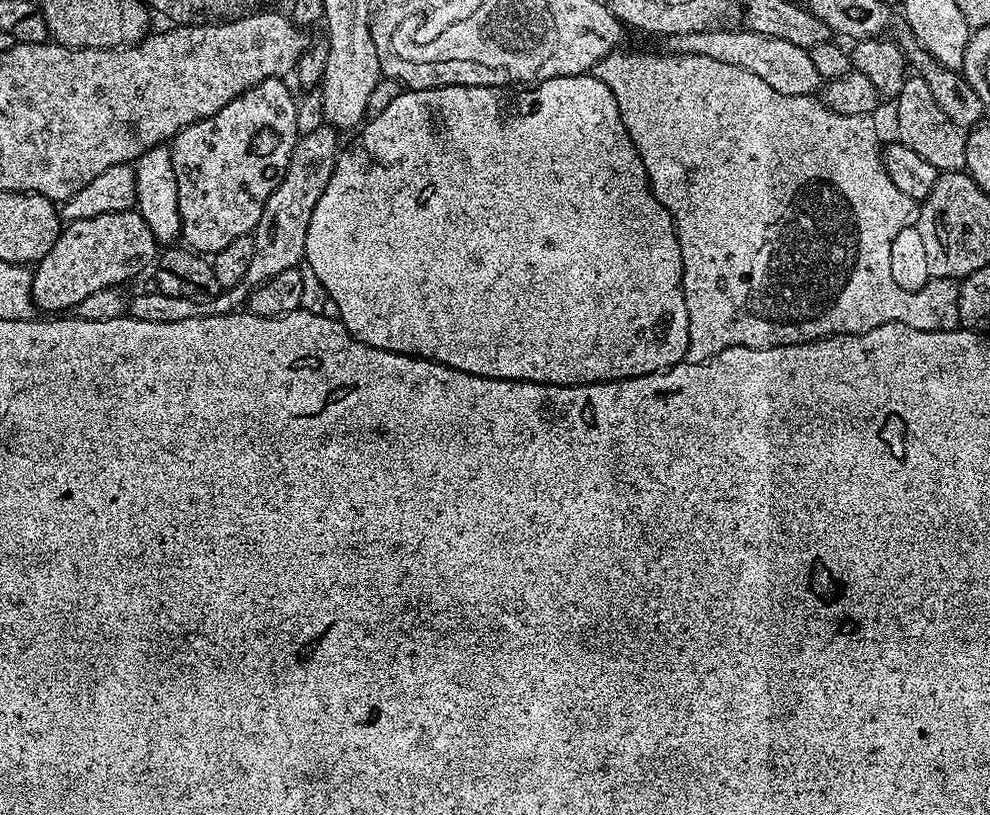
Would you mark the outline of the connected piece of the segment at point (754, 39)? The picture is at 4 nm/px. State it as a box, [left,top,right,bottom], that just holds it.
[667,26,822,96]

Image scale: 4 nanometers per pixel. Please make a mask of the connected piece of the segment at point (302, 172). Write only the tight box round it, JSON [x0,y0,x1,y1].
[127,126,337,322]

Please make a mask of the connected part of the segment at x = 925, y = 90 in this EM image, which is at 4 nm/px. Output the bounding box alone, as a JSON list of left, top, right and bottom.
[894,74,966,173]

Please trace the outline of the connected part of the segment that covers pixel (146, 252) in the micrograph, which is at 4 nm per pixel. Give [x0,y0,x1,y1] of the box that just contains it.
[32,212,158,314]

